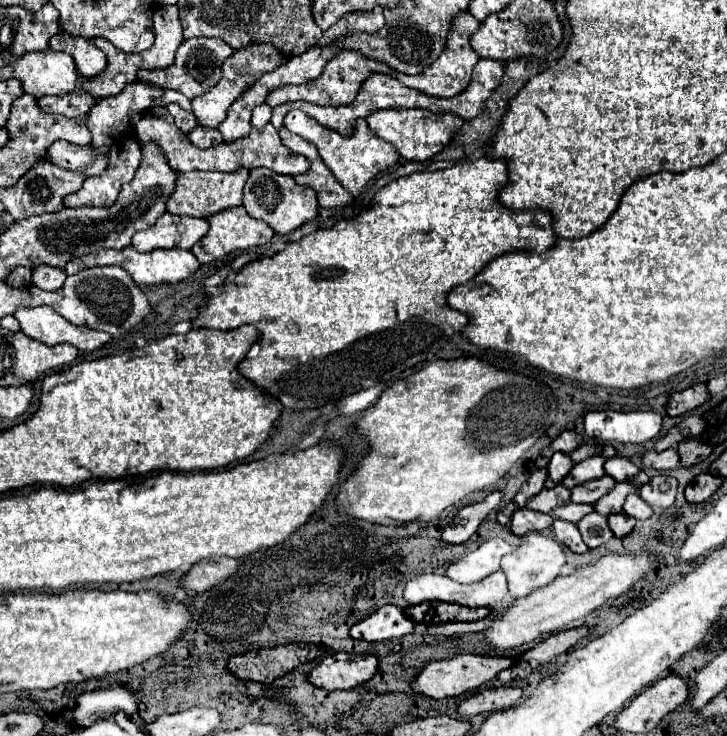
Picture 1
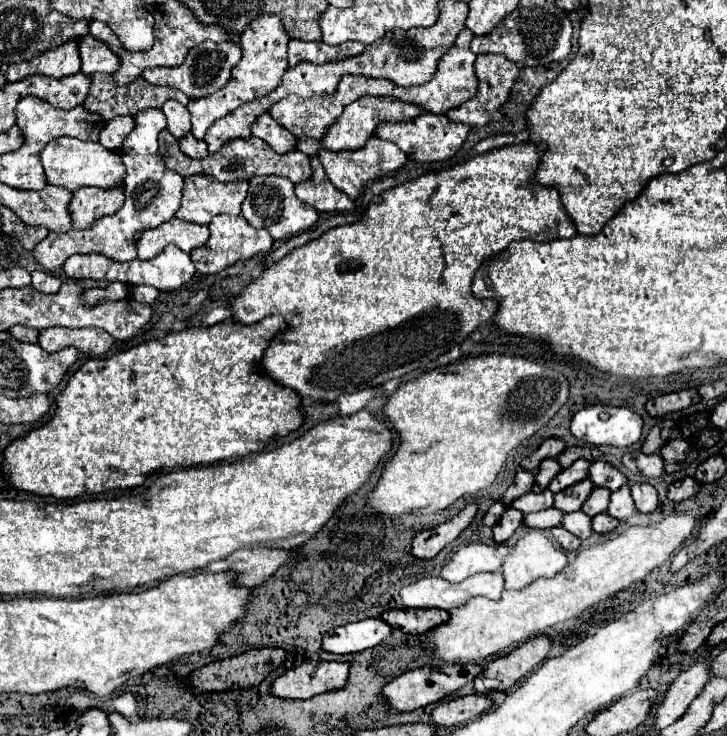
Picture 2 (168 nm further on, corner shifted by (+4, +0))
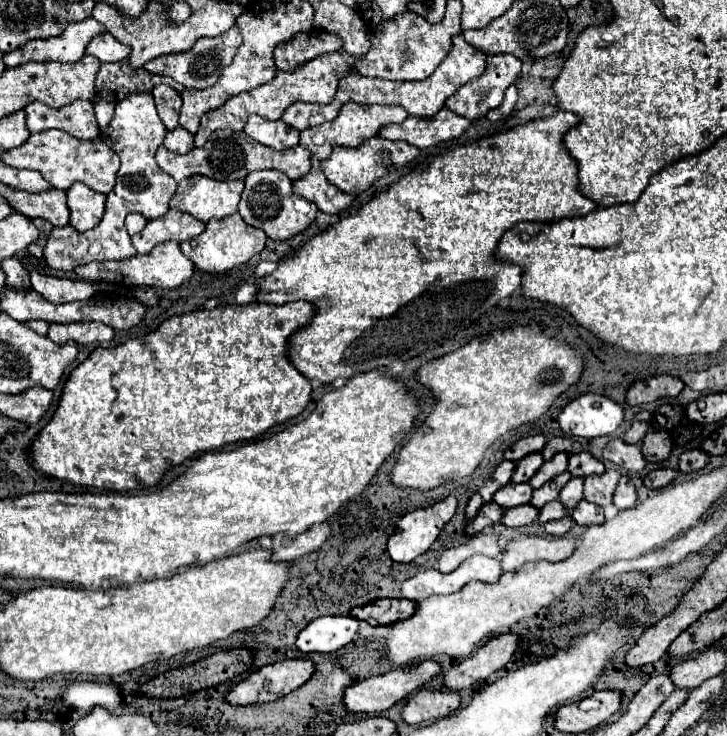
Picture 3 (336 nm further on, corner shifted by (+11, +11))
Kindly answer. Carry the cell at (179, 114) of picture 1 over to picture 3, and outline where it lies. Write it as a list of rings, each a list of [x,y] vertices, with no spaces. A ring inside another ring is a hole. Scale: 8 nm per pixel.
[[[160,84],[152,90],[152,96],[156,100],[156,108],[158,108],[158,116],[162,124],[166,126],[166,130],[174,130],[178,126],[178,114],[182,106],[180,94],[174,88]]]

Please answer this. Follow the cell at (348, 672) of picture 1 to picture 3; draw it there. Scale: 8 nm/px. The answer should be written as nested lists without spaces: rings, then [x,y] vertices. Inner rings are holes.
[[[284,660],[254,670],[248,678],[232,684],[224,700],[232,706],[274,702],[300,688],[314,674],[310,660]]]

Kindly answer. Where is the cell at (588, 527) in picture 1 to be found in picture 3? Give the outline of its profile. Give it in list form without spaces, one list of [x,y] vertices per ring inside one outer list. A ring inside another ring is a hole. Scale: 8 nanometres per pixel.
[[[554,500],[554,502],[548,502],[548,504],[544,504],[542,508],[540,508],[540,514],[538,514],[538,524],[546,524],[548,520],[554,520],[554,518],[562,518],[562,516],[566,516],[568,514],[568,510],[558,502],[558,500]]]

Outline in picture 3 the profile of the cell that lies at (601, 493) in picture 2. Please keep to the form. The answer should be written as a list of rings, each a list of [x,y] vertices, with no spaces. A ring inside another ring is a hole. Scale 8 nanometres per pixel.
[[[572,478],[558,494],[558,502],[562,502],[566,506],[568,512],[572,512],[576,508],[576,504],[582,500],[582,480],[580,478]]]

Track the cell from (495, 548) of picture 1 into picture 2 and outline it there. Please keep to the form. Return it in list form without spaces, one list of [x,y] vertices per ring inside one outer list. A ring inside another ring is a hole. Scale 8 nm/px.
[[[485,543],[465,545],[443,567],[441,577],[451,581],[451,583],[461,583],[471,575],[485,573],[485,571],[497,571],[507,553],[509,553],[509,547],[505,543],[499,543],[499,545],[485,545]]]

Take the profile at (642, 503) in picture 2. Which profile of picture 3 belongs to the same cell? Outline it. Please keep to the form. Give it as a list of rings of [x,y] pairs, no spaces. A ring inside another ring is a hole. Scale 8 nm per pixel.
[[[622,476],[618,480],[612,502],[614,502],[614,506],[618,510],[626,510],[626,508],[632,508],[636,504],[636,488],[634,488],[634,484],[632,484],[632,480],[628,476]]]

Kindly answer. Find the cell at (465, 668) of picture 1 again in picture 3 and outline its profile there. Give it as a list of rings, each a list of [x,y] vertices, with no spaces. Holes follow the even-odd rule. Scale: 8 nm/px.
[[[426,660],[426,662],[418,662],[418,664],[396,668],[392,672],[382,674],[382,676],[372,676],[372,678],[360,680],[360,682],[352,684],[350,688],[346,688],[344,696],[342,696],[342,704],[344,704],[346,712],[366,712],[366,714],[384,712],[390,706],[394,706],[396,702],[400,702],[406,696],[410,696],[412,692],[420,690],[422,684],[430,682],[438,672],[440,672],[440,664],[432,662],[432,660]]]

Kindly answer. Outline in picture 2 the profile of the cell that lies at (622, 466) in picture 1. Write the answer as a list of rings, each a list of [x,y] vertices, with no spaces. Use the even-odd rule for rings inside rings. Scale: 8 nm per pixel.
[[[607,461],[591,463],[589,479],[593,481],[595,487],[607,487],[611,491],[617,491],[619,487],[627,485],[627,477],[619,469],[615,469],[611,463],[607,463]]]

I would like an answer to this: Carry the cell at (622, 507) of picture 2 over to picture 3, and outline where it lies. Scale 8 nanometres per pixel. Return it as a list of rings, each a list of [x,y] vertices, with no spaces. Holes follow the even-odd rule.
[[[606,470],[600,476],[586,476],[584,478],[584,500],[594,502],[602,508],[610,506],[618,478],[620,478],[618,470]]]

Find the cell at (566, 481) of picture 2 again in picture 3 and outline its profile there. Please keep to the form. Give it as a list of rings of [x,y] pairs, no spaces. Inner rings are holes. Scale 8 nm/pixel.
[[[560,452],[560,454],[556,454],[552,460],[544,462],[544,464],[540,466],[540,470],[536,472],[536,476],[532,476],[532,480],[530,480],[528,484],[530,484],[532,488],[540,488],[542,484],[546,484],[548,480],[552,480],[554,476],[562,474],[562,472],[566,470],[566,466],[568,466],[568,454]]]

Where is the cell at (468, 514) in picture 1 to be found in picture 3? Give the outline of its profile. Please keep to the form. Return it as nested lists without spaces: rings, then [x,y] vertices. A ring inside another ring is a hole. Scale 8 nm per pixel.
[[[448,496],[428,508],[416,508],[396,522],[394,534],[388,538],[388,554],[394,562],[408,564],[424,554],[438,538],[440,530],[454,516],[456,498]]]

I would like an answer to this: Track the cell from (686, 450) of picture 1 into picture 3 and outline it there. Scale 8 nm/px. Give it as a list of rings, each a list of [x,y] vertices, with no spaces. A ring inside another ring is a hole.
[[[648,432],[642,440],[642,456],[648,462],[662,462],[668,458],[670,450],[672,450],[672,440],[668,436],[668,432]]]

